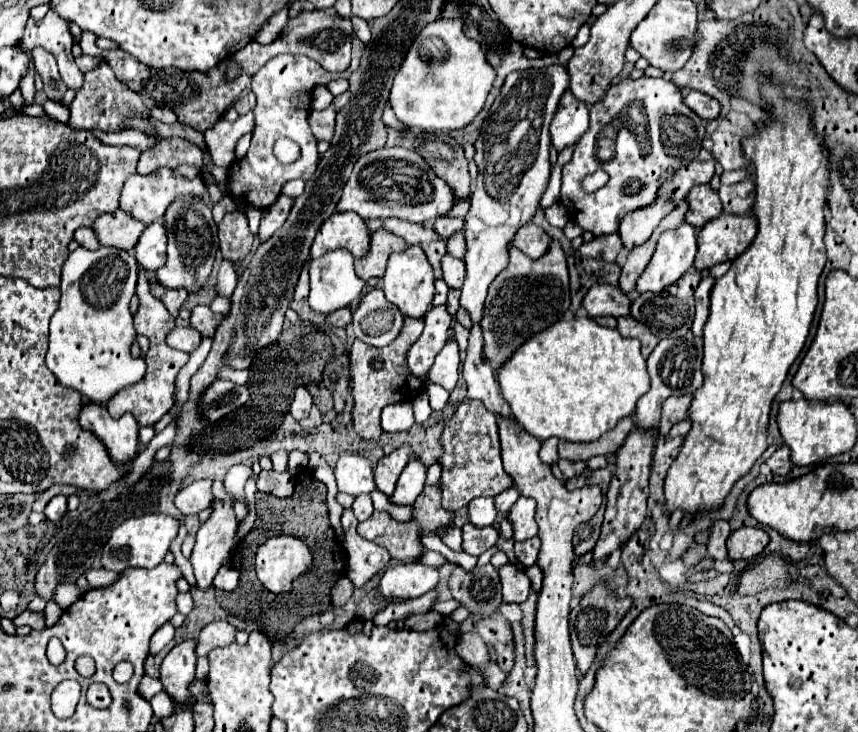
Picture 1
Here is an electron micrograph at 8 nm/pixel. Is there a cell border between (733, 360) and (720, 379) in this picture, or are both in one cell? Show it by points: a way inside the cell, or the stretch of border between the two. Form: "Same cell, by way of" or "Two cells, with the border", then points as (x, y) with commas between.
Same cell, by way of (721, 370)

